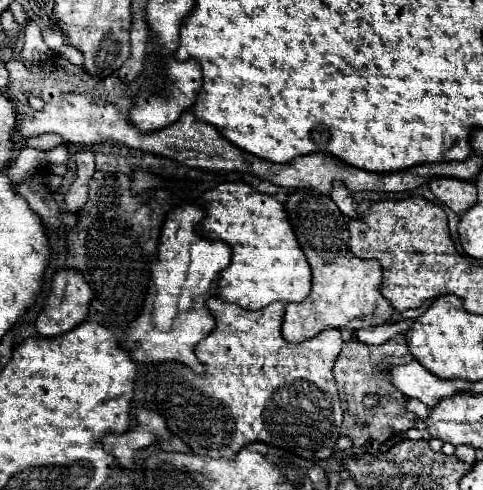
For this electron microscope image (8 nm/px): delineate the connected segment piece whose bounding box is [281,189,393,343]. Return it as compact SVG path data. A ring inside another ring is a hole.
M295 189L287 201L285 211L289 213L297 241L311 265L313 281L311 293L303 303L289 303L285 307L281 333L287 341L299 343L315 337L327 327L339 327L357 331L387 323L393 315L391 303L381 295L381 265L375 259L359 259L349 251L349 219L337 209L329 195L319 195L311 189Z

